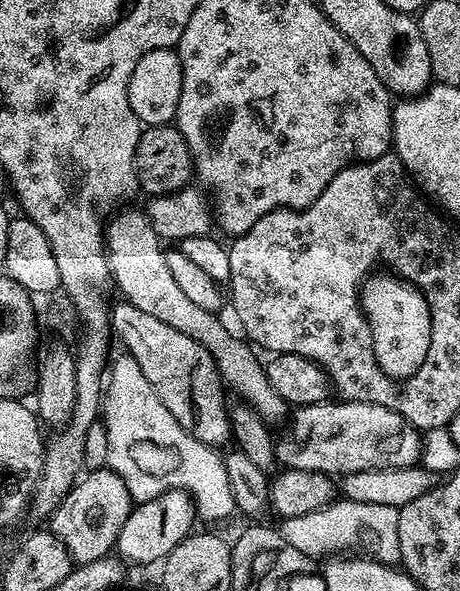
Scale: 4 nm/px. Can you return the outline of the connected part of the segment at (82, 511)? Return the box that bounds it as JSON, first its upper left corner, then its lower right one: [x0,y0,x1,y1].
[48,469,132,564]

